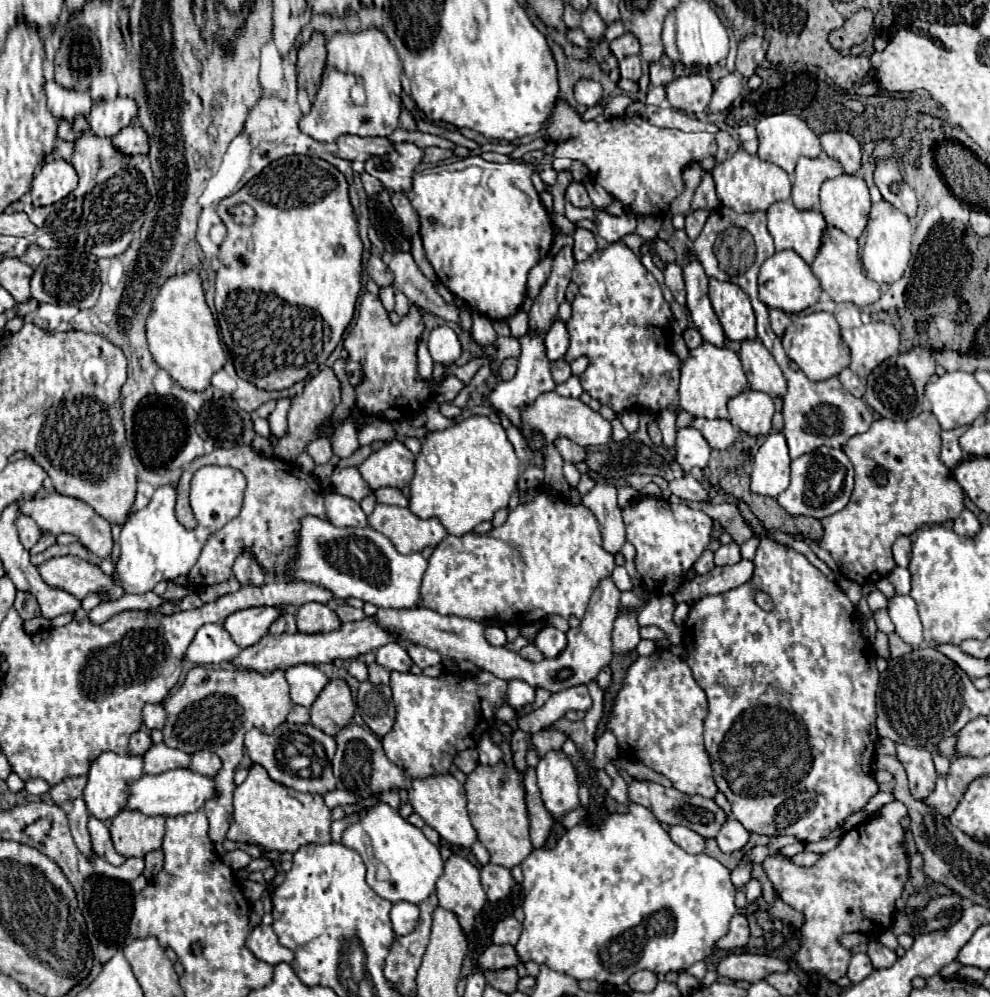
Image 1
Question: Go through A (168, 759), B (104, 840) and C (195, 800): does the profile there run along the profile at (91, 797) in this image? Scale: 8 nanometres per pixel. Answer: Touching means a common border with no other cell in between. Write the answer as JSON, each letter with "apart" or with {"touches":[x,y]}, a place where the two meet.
{"A":{"touches":[142,764]},"B":{"touches":[97,818]},"C":{"touches":[128,789]}}

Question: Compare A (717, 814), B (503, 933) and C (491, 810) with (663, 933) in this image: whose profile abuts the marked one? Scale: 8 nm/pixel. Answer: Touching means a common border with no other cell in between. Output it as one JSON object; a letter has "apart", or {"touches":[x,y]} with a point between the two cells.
{"A":{"touches":[645,806]},"B":{"touches":[519,935]},"C":{"touches":[526,857]}}

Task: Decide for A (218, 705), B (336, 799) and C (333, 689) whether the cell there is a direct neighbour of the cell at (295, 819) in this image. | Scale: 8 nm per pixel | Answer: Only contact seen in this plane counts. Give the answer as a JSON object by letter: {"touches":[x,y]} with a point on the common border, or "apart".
{"A":{"touches":[232,811]},"B":{"touches":[325,803]},"C":"apart"}

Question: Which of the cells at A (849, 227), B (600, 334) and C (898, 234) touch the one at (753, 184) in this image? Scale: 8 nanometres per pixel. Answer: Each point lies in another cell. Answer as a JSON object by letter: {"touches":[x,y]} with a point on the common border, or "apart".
{"A":"apart","B":"apart","C":"apart"}

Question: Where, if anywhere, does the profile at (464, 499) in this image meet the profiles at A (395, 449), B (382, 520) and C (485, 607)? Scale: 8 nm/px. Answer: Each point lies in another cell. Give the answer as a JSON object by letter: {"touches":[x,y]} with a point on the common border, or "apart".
{"A":{"touches":[414,469]},"B":{"touches":[429,518]},"C":{"touches":[460,534]}}

